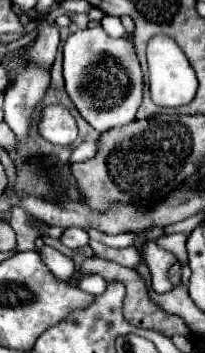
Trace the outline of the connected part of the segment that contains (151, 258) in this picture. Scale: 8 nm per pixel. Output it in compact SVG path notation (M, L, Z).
M153 240L143 244L143 258L145 258L145 264L147 264L149 272L151 272L151 286L153 286L153 290L155 292L169 292L169 290L173 290L173 284L171 284L167 272L177 262L177 258L171 252L155 246Z

